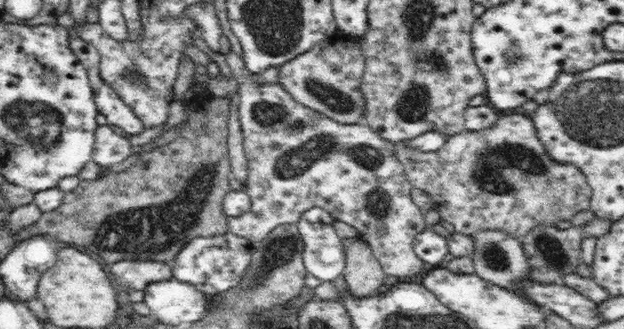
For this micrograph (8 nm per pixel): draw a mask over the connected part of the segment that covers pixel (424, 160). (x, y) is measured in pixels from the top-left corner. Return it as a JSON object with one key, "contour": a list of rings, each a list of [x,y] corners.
{"contour":[[[504,113],[499,121],[481,131],[462,131],[450,136],[438,151],[421,152],[409,141],[395,145],[395,154],[404,167],[409,182],[433,198],[441,219],[452,223],[455,232],[473,237],[482,230],[501,230],[522,241],[540,225],[554,226],[559,219],[571,219],[582,209],[589,209],[593,191],[585,175],[573,164],[557,163],[549,157],[537,137],[537,129],[520,113]]]}

